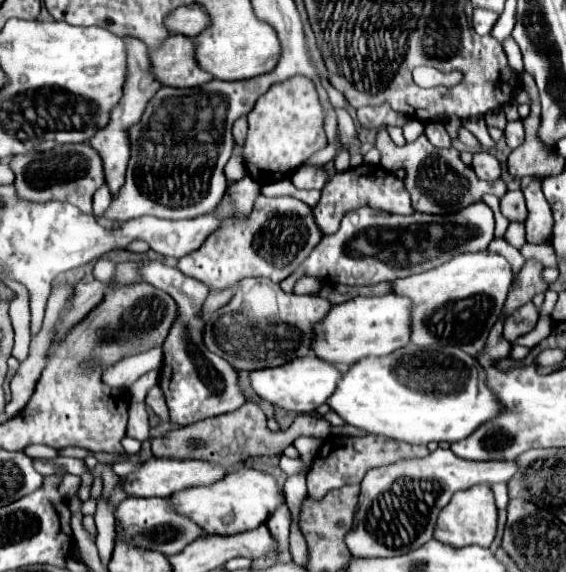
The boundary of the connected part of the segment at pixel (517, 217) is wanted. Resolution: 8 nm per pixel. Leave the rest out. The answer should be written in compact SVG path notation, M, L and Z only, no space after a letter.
M522 190L507 191L500 199L500 209L509 221L524 221L528 211Z

